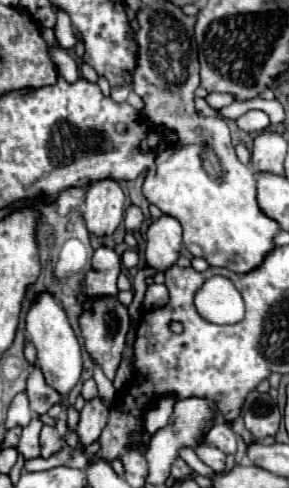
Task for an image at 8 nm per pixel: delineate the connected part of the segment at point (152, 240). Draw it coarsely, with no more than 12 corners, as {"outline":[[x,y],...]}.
{"outline":[[162,215],[146,233],[146,278],[170,269],[182,247],[182,227]]}

